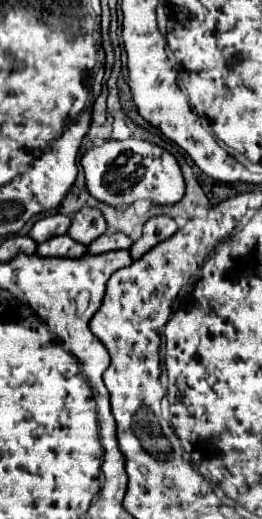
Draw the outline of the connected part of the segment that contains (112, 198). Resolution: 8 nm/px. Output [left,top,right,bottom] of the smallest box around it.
[82,138,184,208]

